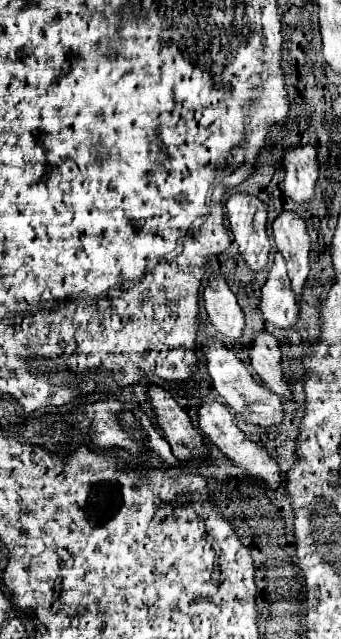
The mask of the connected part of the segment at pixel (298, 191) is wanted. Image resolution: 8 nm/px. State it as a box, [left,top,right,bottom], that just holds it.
[284,144,318,202]

